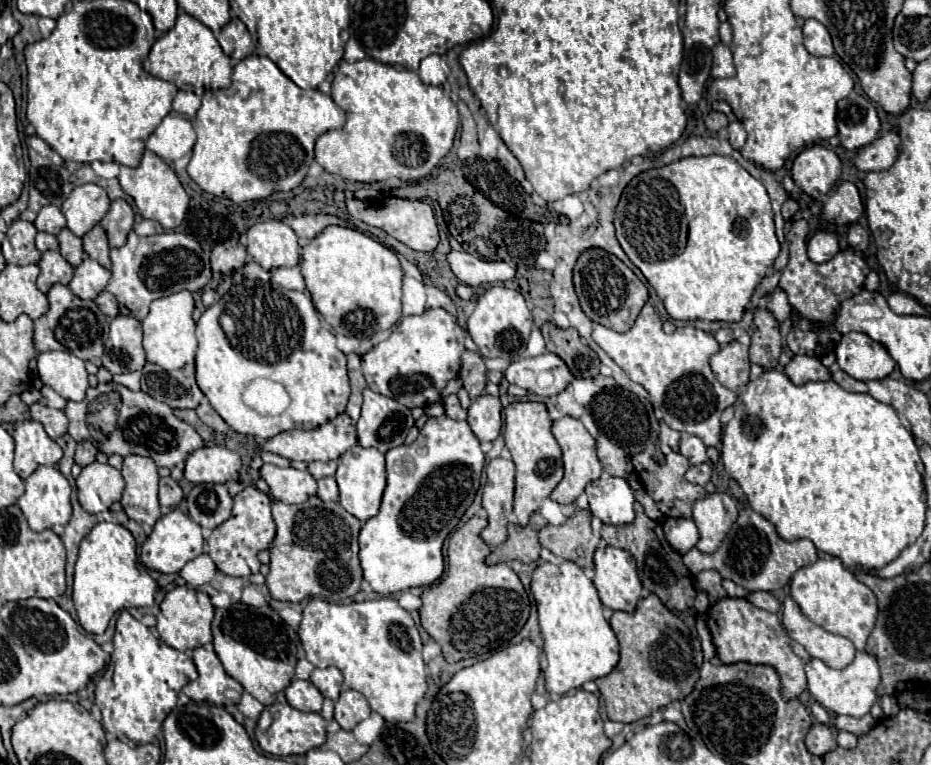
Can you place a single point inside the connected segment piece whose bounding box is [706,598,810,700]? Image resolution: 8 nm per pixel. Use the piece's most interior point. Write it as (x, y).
(741, 632)

